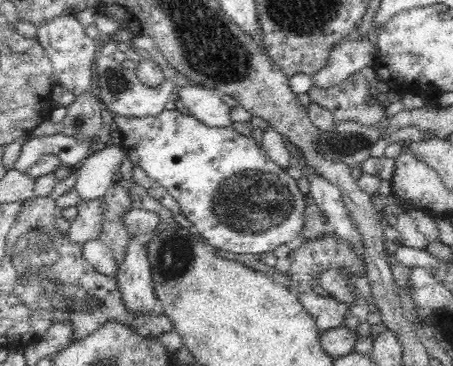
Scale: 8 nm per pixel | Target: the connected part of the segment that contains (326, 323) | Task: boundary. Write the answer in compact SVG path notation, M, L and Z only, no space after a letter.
M314 293L301 294L298 300L310 316L316 321L316 326L321 333L344 327L344 320L348 308L345 302L335 298L324 298Z

